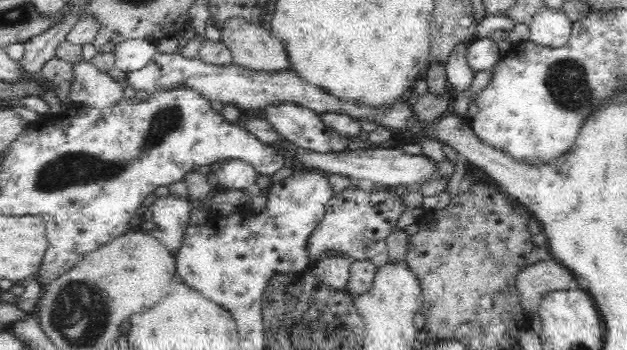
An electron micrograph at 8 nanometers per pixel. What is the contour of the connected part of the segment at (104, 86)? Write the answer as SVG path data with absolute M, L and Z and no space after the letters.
M91 61L72 63L73 84L70 103L75 106L104 109L115 106L123 98L124 86L107 73L100 72Z

